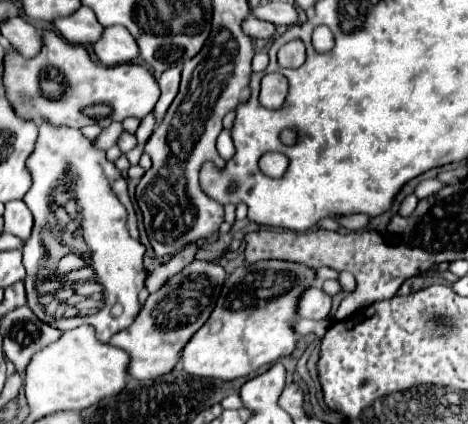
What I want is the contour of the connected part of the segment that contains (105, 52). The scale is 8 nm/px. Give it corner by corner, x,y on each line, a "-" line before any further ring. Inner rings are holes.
112,25
106,27
102,37
92,45
94,55
102,65
130,63
138,57
138,45
126,27

